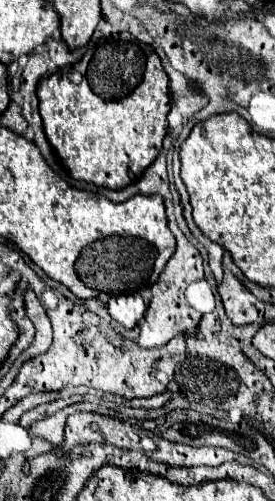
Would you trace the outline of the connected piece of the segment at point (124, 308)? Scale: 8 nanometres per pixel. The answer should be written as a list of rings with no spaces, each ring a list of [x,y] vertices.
[[[130,293],[130,295],[118,295],[110,297],[108,301],[110,315],[124,327],[134,327],[138,321],[144,317],[146,303],[140,293]]]

